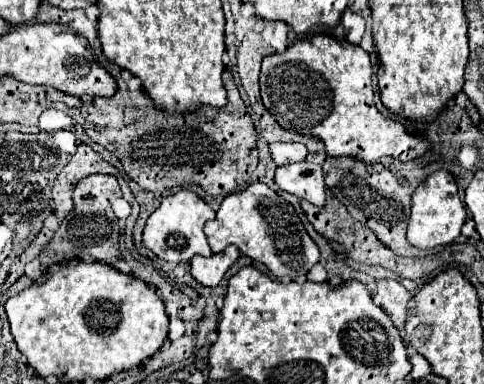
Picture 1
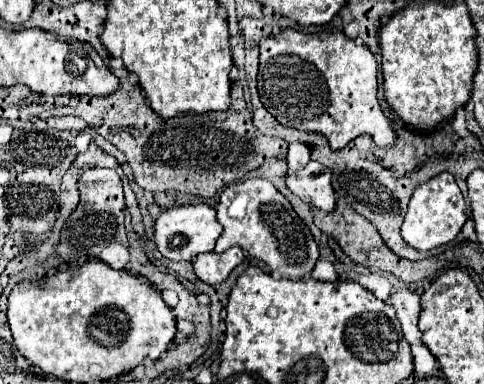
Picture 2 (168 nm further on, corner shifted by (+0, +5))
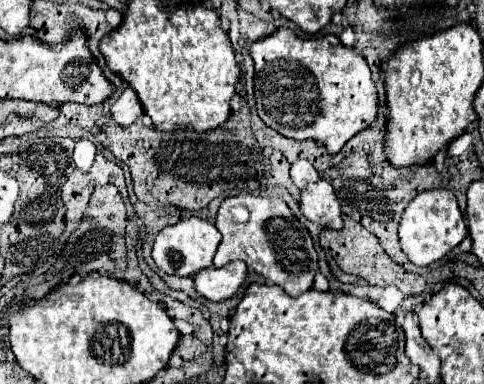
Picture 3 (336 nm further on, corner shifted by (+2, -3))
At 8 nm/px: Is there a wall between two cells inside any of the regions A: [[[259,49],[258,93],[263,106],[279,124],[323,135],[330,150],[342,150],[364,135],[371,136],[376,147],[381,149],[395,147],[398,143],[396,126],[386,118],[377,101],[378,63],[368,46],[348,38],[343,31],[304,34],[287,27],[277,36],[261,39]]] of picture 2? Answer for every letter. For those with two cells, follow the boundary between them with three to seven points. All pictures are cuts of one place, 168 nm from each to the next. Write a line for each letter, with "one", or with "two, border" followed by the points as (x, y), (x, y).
A: one

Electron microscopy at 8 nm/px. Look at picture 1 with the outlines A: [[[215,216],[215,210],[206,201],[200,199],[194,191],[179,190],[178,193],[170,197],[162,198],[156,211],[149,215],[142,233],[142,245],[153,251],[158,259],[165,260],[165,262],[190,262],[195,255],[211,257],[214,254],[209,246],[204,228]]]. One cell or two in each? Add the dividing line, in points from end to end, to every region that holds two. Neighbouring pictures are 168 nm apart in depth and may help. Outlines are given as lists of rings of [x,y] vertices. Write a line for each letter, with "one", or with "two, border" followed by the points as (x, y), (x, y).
A: one

